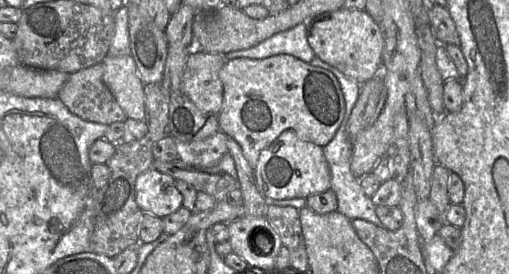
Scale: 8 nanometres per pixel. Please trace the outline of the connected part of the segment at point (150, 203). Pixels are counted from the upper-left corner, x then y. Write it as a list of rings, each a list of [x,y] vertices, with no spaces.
[[[150,168],[136,178],[135,201],[144,213],[163,218],[182,206],[183,196],[172,176]]]

